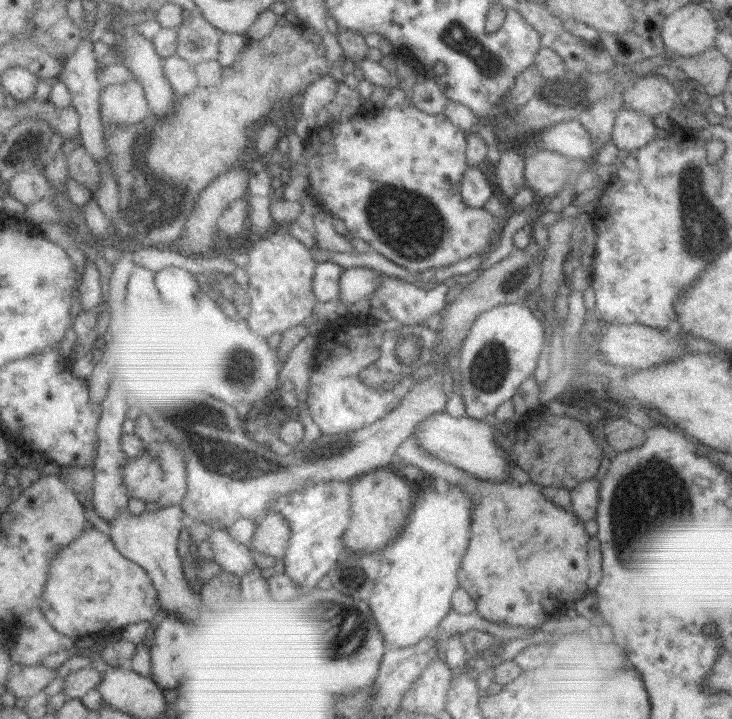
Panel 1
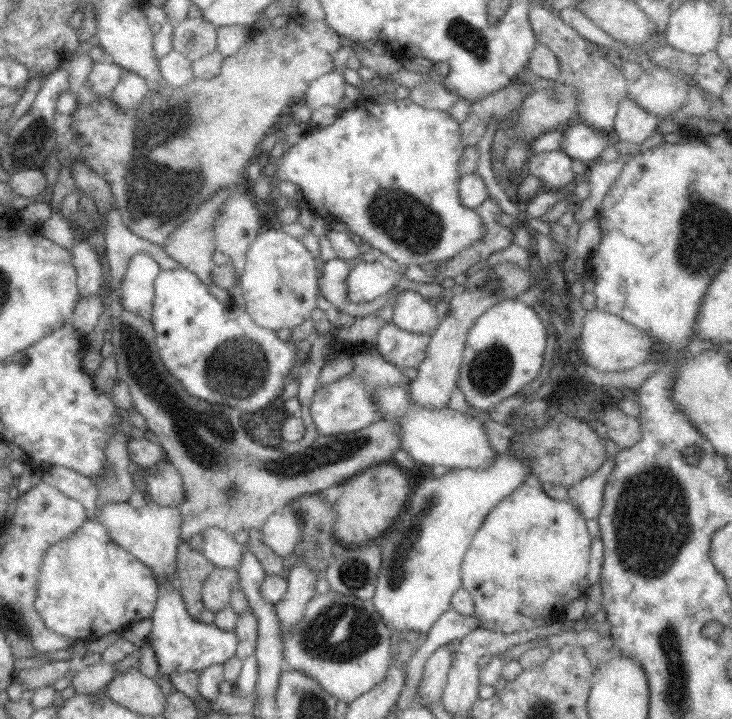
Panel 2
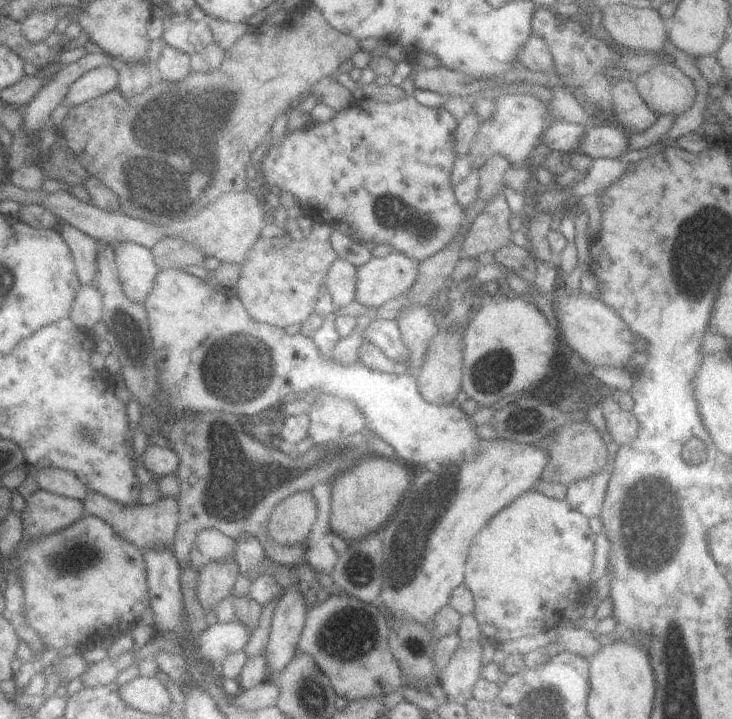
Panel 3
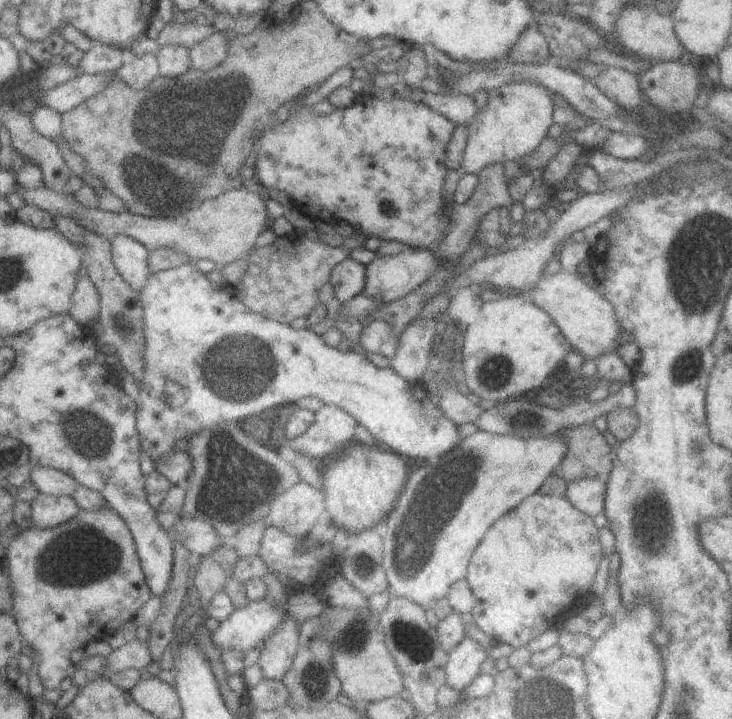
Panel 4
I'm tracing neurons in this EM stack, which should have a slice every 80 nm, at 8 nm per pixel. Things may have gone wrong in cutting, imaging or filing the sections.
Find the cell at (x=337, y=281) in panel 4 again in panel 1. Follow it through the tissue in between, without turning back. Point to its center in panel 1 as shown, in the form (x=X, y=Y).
(x=324, y=279)

